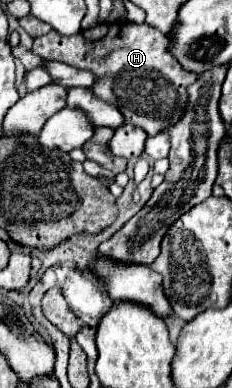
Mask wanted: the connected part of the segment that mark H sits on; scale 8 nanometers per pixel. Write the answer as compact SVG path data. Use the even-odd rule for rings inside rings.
M101 23L71 37L61 37L57 31L51 31L37 37L31 51L41 59L63 61L71 67L93 71L97 83L91 91L103 101L121 105L125 121L143 127L147 135L157 135L181 119L187 105L187 85L197 77L185 71L171 55L171 41L145 23Z

